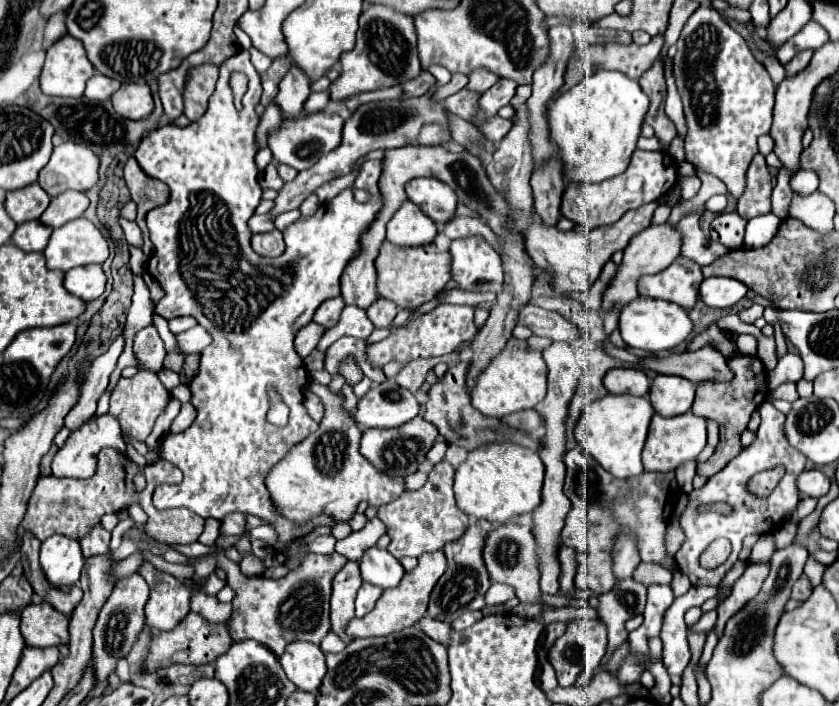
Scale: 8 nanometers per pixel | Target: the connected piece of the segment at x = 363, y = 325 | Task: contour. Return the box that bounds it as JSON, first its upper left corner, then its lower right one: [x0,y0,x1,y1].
[317,306,373,352]

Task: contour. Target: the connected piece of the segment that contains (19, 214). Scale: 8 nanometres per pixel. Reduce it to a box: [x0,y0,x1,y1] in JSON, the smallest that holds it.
[5,182,51,224]

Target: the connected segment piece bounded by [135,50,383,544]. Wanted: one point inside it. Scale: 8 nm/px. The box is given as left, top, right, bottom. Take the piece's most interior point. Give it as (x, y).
(205, 263)

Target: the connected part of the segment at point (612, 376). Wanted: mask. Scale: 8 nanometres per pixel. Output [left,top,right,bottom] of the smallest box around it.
[603,368,649,396]

